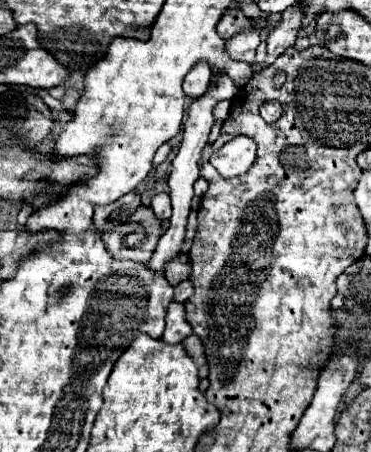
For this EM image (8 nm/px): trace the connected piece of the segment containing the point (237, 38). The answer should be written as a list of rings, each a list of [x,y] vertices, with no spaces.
[[[254,23],[254,27],[250,31],[242,31],[238,35],[234,35],[230,41],[226,41],[226,51],[230,53],[232,59],[236,61],[246,61],[252,63],[254,61],[254,53],[256,47],[260,45],[260,23]]]

